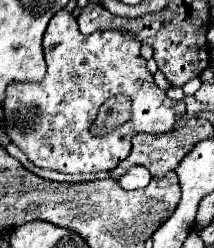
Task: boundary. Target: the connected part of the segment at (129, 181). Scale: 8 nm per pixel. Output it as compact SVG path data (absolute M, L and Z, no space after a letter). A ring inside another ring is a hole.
M132 166L122 178L120 178L120 186L124 190L136 190L136 188L144 188L148 182L152 180L150 172L142 166Z

